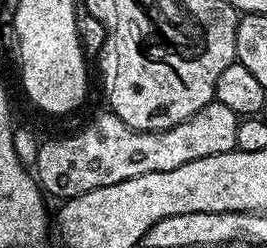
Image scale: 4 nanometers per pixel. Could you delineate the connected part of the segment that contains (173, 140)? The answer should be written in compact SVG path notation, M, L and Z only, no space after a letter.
M215 99L202 111L190 115L182 123L157 133L143 133L131 129L118 115L111 111L103 111L85 129L72 133L69 137L52 137L49 141L41 140L37 147L37 161L34 176L43 192L49 198L67 199L86 195L86 191L95 191L98 187L110 187L110 183L122 183L122 179L134 179L134 175L150 175L150 171L174 171L174 167L182 167L182 163L194 163L194 159L206 159L206 155L222 155L236 148L238 127L241 118L230 107Z

